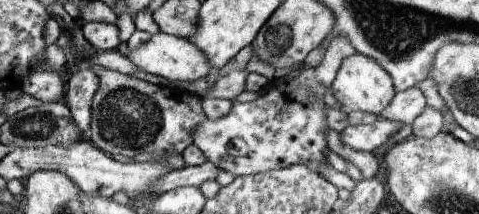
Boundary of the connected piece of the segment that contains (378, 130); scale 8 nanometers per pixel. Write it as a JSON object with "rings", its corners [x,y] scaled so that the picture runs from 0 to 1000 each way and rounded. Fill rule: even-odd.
{"rings":[[[793,533],[775,584],[729,584],[716,603],[710,621],[712,659],[743,706],[783,710],[783,696],[837,612],[841,589],[841,575],[812,561]]]}

